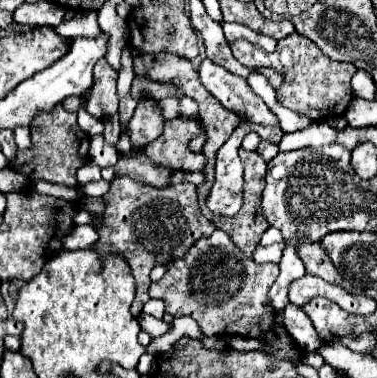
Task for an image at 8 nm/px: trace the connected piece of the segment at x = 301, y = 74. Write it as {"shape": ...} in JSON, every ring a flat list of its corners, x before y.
{"shape":[[291,33,289,37,281,39,273,53,265,53,263,49,251,45,245,39,231,43,231,51,233,57,249,69,261,69,261,67,277,69,277,73,283,75,283,85,275,89,279,105,299,115,305,115,313,121,327,121,331,117,331,109,333,109,333,117,341,117,353,99,353,89,349,79,355,75,357,67,353,63,331,61,321,53,321,49,317,49,317,45,313,45,313,41,297,33]]}

